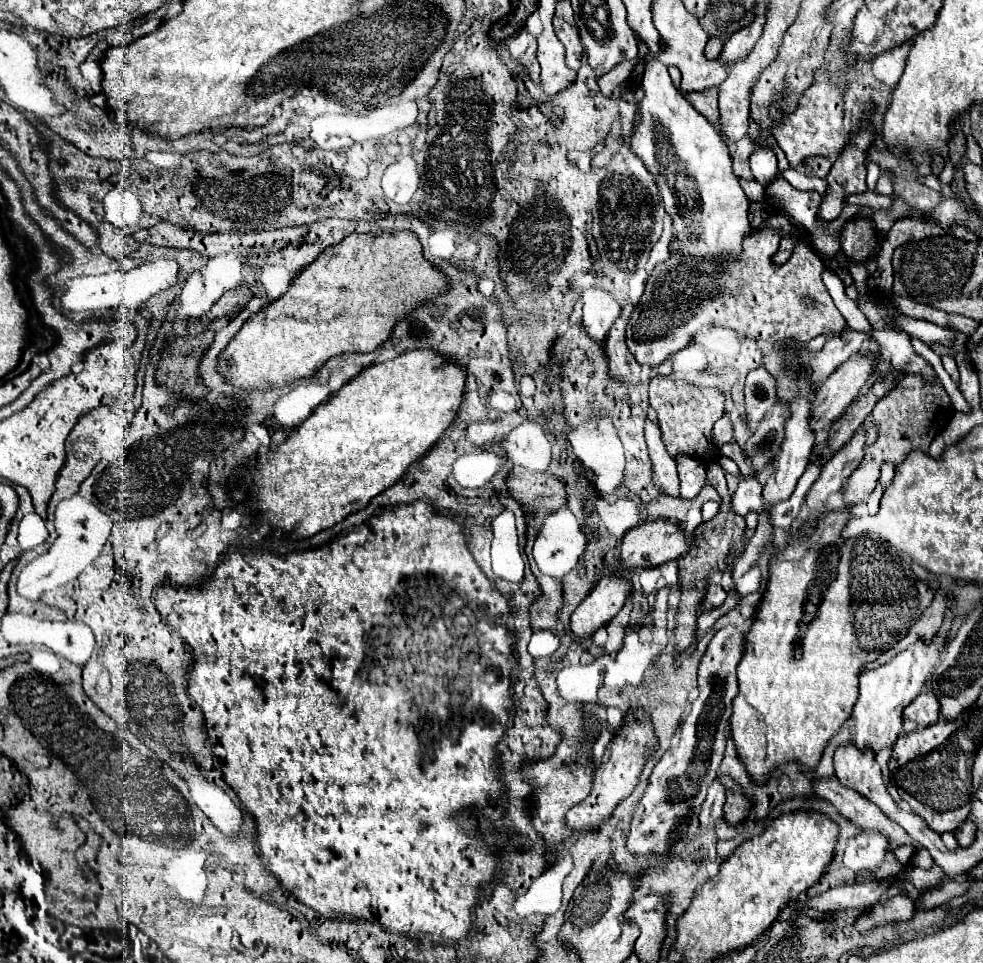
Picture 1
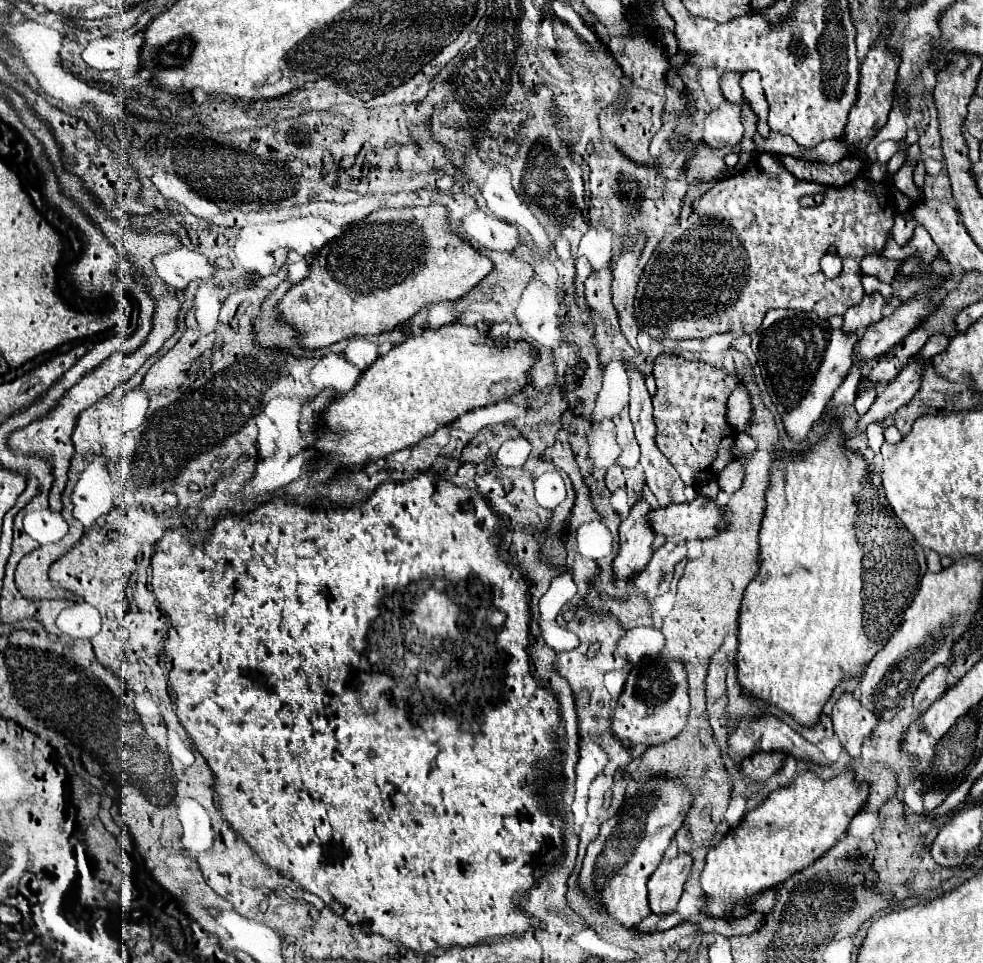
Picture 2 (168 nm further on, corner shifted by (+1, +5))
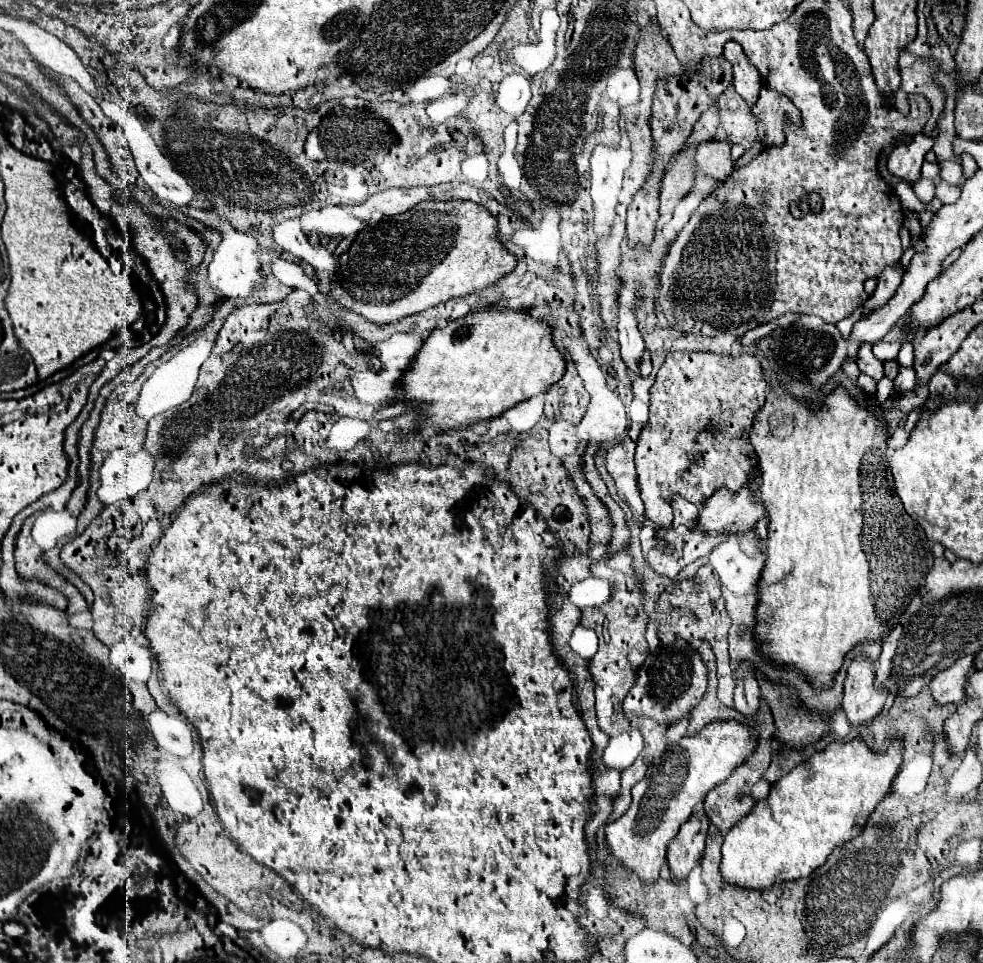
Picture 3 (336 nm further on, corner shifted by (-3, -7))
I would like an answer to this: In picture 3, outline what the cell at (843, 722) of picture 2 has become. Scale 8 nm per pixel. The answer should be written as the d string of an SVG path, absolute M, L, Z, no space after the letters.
M858 655L852 659L848 667L848 677L844 681L844 699L842 709L848 715L848 721L852 725L860 725L862 721L868 721L872 717L878 717L882 713L884 701L886 701L886 689L878 689L874 685L876 669L874 661L866 659L864 655Z

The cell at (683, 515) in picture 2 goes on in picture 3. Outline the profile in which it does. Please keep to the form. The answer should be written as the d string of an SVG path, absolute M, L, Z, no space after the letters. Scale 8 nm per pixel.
M724 487L706 499L704 511L698 517L698 525L704 531L746 533L764 515L766 509L762 501L758 501L748 487L742 487L736 493Z

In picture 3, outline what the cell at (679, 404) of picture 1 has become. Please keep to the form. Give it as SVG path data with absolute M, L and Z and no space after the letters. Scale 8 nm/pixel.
M676 351L666 357L658 371L656 383L650 389L650 419L644 425L636 447L636 471L646 519L656 523L656 529L672 523L672 495L686 497L690 503L704 503L716 489L728 487L738 491L748 475L758 467L756 451L748 439L752 419L764 405L768 383L762 375L760 361L754 355L716 355L702 351Z

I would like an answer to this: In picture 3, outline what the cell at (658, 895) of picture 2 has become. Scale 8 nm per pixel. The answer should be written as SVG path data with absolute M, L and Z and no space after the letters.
M694 811L692 819L680 825L676 839L668 845L668 867L674 879L686 879L696 861L704 853L708 817L704 811Z

